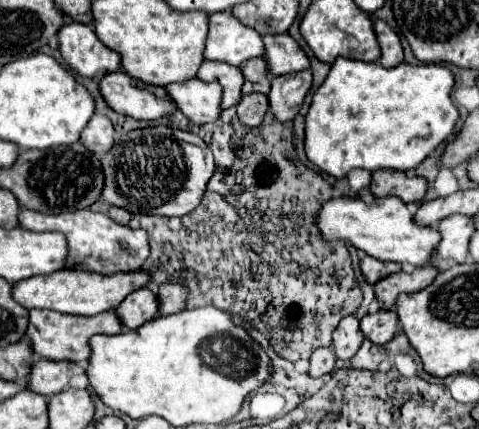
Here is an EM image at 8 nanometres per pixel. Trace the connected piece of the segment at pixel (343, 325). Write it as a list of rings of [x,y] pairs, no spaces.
[[[356,315],[344,317],[340,321],[340,325],[334,331],[334,353],[338,359],[350,359],[356,355],[356,351],[360,349],[360,345],[364,343],[364,333],[360,333],[360,321],[356,319]]]

